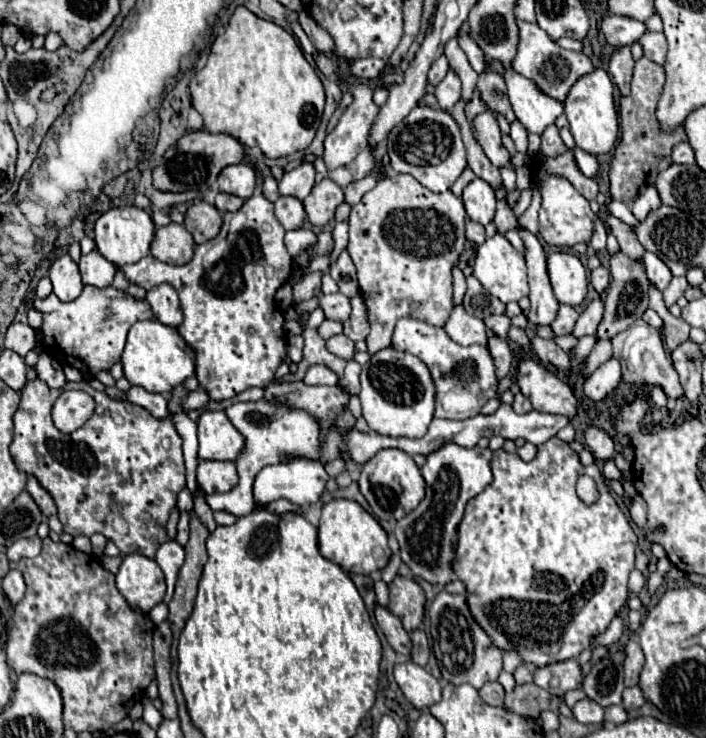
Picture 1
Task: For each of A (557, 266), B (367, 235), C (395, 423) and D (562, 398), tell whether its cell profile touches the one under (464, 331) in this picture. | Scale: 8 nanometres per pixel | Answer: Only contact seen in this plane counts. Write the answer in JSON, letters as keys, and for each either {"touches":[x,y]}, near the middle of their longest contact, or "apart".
{"A":"apart","B":{"touches":[449,315]},"C":"apart","D":"apart"}

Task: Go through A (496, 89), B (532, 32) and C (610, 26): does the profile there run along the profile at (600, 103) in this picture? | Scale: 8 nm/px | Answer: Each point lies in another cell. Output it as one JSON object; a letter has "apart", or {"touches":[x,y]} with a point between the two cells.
{"A":"apart","B":{"touches":[574,83]},"C":"apart"}

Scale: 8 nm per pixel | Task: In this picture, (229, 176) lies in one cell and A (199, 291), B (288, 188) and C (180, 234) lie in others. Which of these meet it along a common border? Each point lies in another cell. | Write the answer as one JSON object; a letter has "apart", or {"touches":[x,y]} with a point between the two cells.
{"A":{"touches":[252,194]},"B":"apart","C":"apart"}

